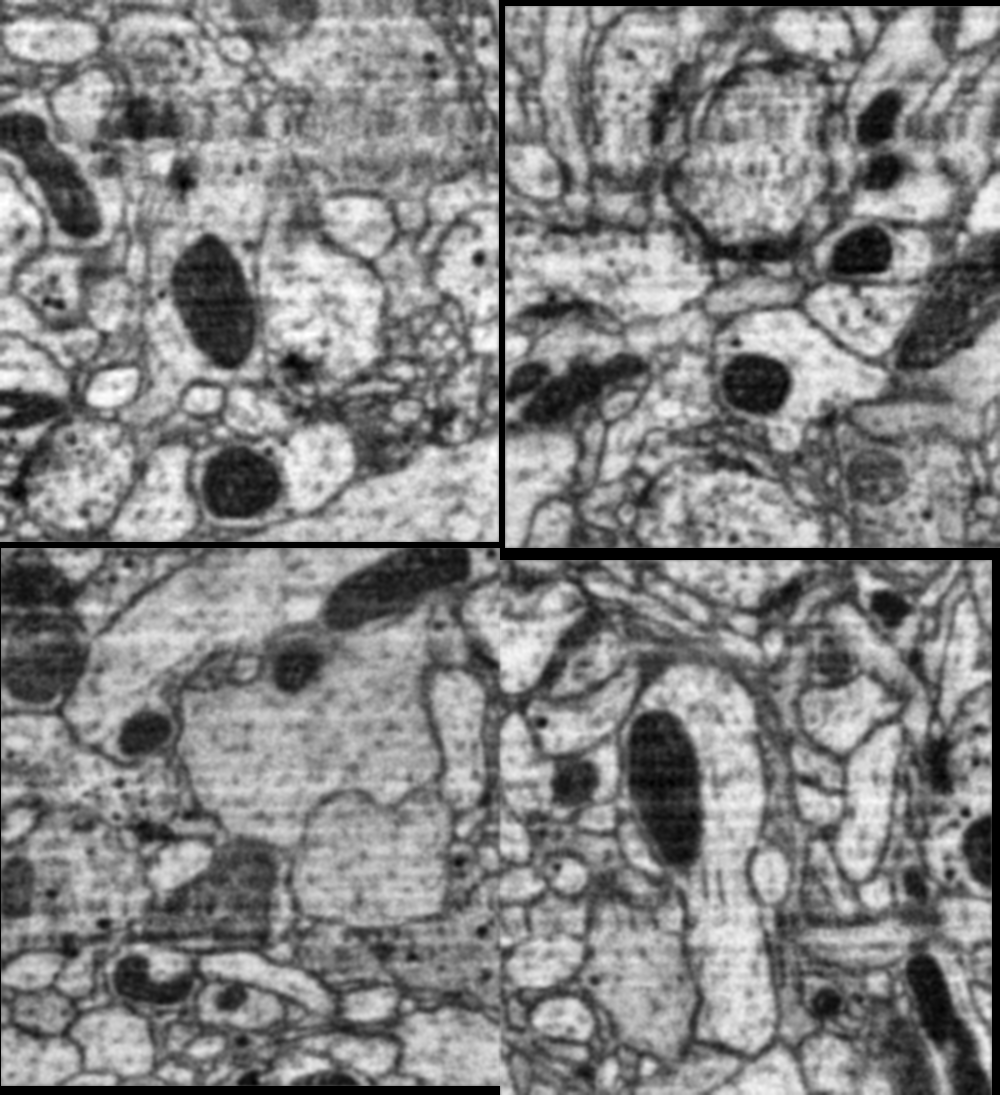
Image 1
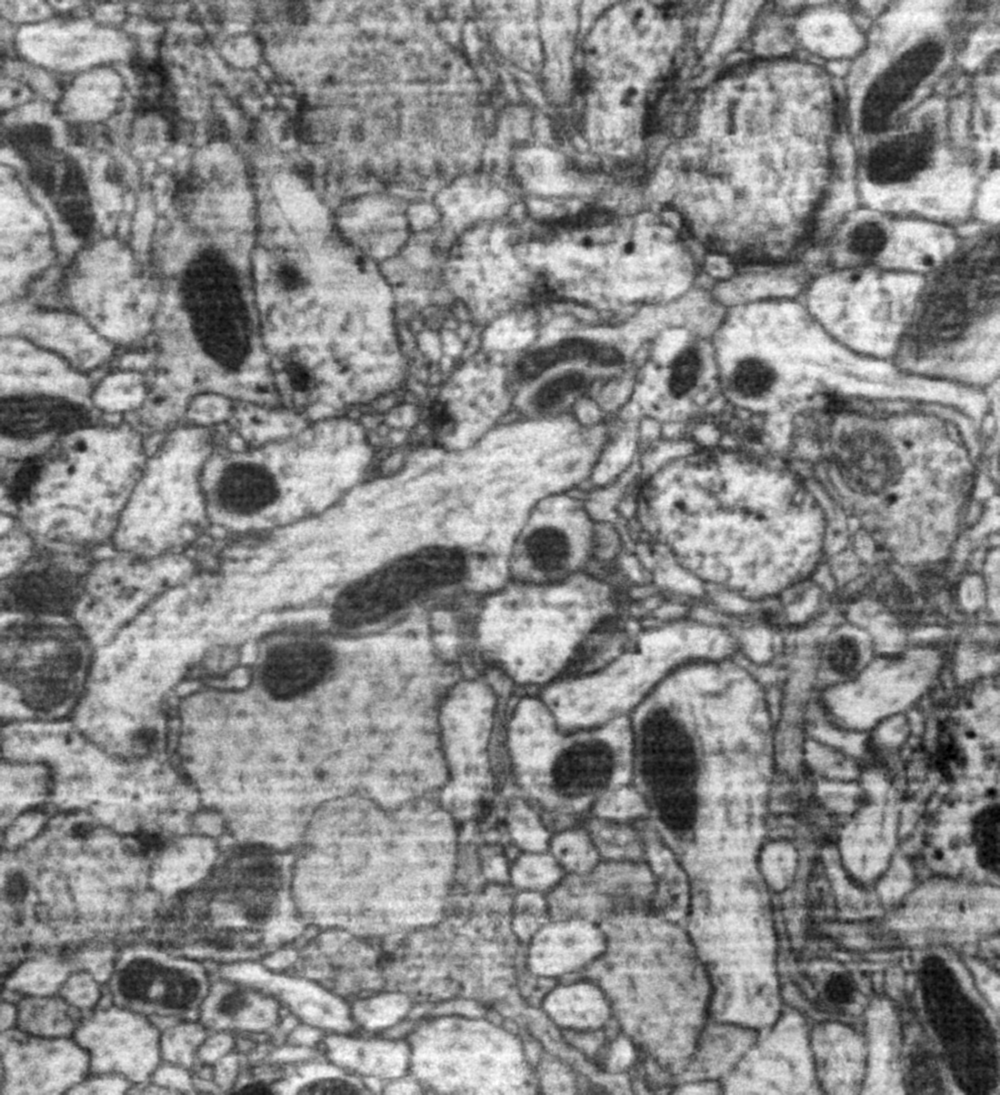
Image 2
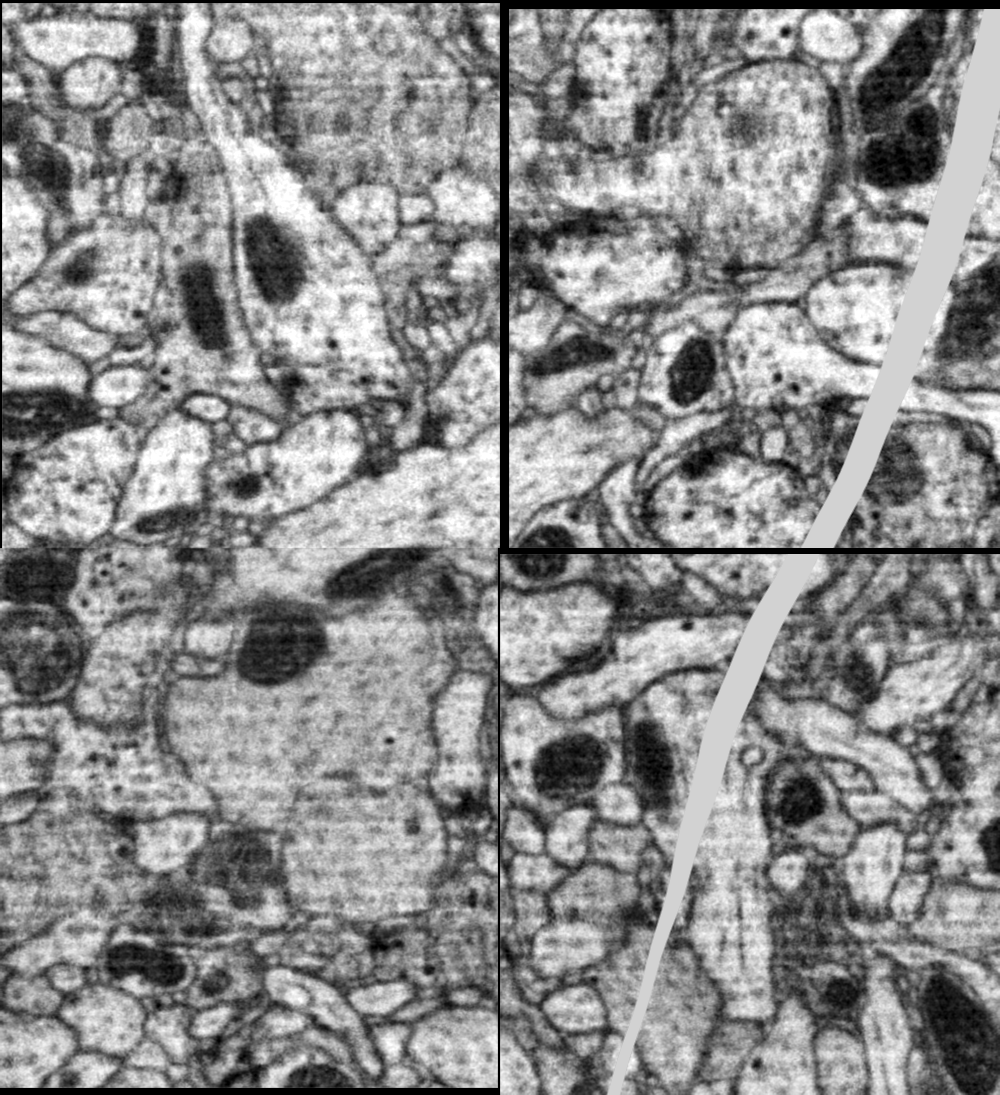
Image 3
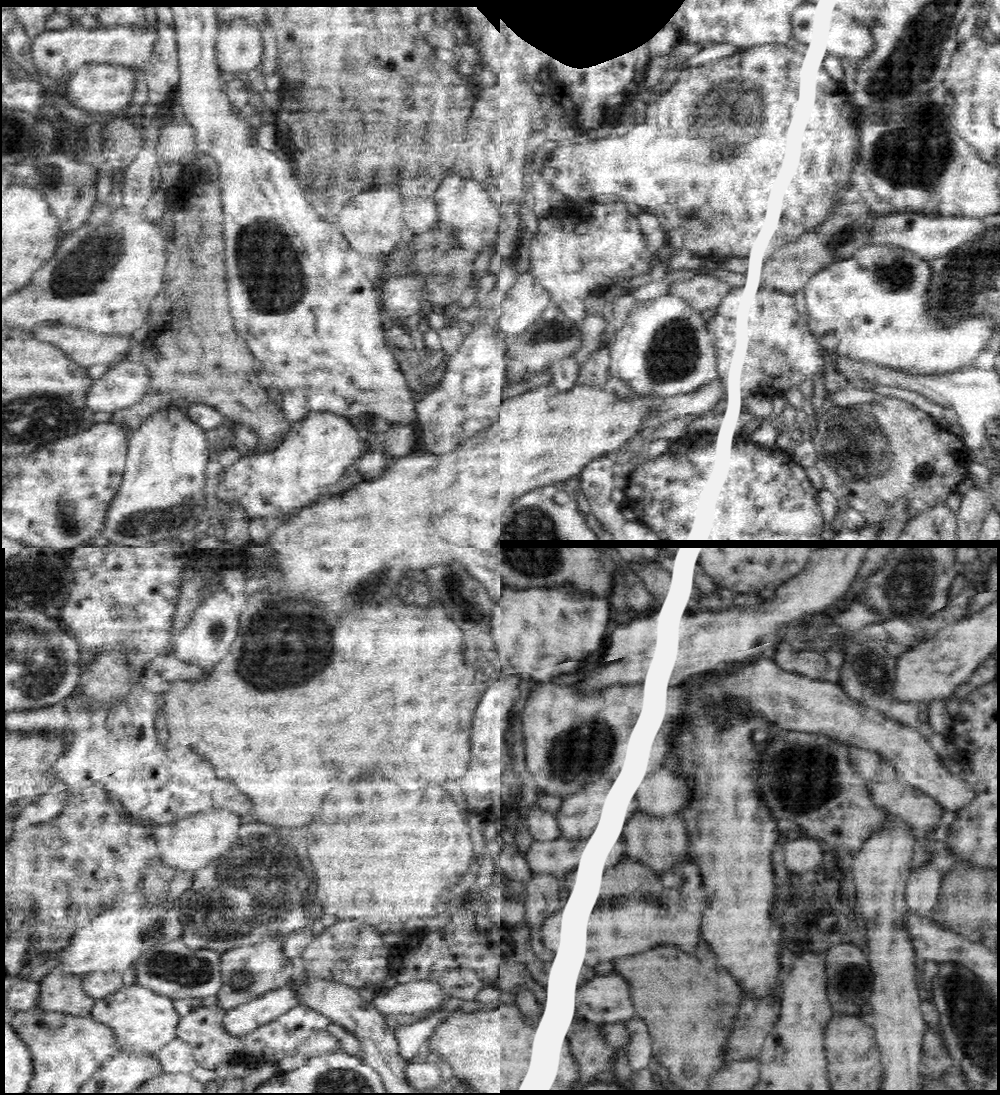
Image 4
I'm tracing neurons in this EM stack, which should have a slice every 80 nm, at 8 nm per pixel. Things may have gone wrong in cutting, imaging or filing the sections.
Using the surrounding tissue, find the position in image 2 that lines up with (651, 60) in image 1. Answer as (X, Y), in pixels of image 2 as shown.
(646, 55)

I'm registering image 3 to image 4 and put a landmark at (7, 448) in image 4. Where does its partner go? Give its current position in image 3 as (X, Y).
(21, 440)

